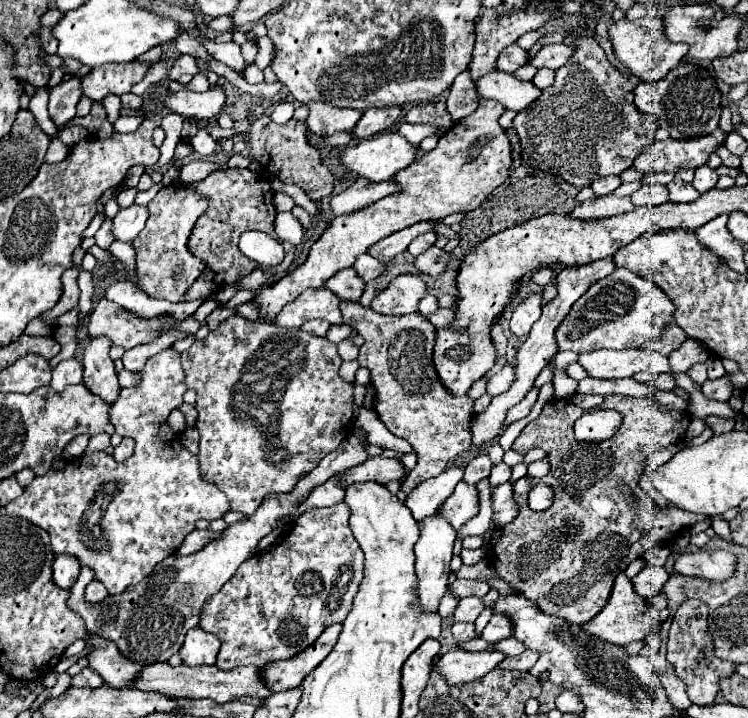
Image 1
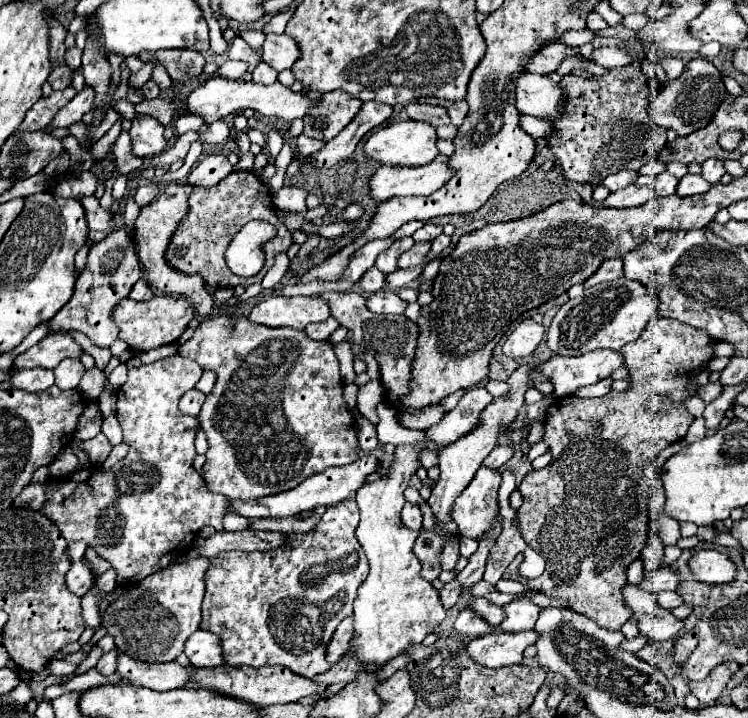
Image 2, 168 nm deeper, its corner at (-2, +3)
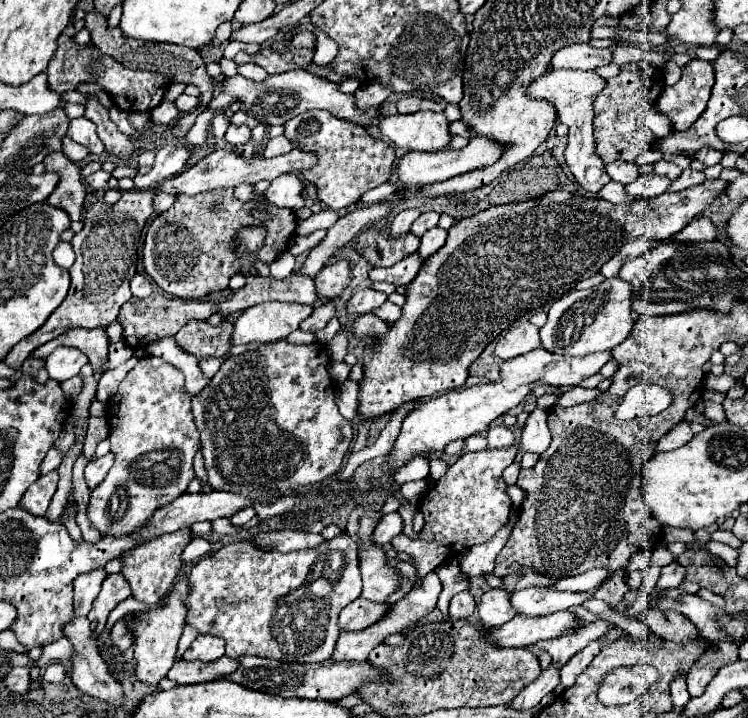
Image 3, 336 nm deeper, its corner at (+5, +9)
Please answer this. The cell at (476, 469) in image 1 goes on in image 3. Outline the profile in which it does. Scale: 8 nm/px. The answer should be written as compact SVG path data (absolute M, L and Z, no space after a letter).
M493 425L487 431L487 441L489 449L501 449L501 447L511 447L515 443L515 435L509 427L505 425Z

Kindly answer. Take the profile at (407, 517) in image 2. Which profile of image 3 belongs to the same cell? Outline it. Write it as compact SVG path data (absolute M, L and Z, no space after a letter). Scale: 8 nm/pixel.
M389 513L379 519L379 523L373 529L373 543L375 545L385 545L393 537L397 537L403 531L403 519L399 513Z

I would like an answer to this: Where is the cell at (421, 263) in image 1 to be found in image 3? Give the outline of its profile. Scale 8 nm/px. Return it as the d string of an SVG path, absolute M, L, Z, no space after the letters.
M369 227L355 239L355 251L371 263L371 267L389 267L419 249L419 237L405 233L391 237L387 227Z

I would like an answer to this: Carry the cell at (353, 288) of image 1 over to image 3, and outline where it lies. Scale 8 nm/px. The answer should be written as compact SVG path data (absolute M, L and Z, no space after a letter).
M413 253L405 259L401 259L399 263L395 263L393 267L387 269L371 269L369 279L371 281L389 281L393 285L407 285L415 279L415 275L419 273L423 265L423 259L419 257L419 253Z

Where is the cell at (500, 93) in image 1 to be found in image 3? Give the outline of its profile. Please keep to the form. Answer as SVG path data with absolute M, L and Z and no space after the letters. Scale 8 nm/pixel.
M557 69L541 75L541 79L535 79L533 87L529 87L529 95L535 99L549 99L555 109L561 123L569 127L569 143L565 149L565 161L575 175L577 183L589 191L599 193L603 185L607 185L611 179L605 171L605 165L601 157L595 153L595 137L593 137L593 101L595 97L605 89L607 81L599 77L595 71L573 71L573 69Z

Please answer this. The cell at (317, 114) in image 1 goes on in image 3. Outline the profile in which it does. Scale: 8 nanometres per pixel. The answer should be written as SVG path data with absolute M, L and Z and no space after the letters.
M307 111L305 115L293 117L285 127L285 137L293 141L293 145L301 151L313 153L317 163L311 169L303 169L301 177L315 185L317 197L329 209L345 209L355 205L363 193L385 183L395 169L395 149L383 141L375 139L361 127L353 127L353 123L345 123L329 111Z

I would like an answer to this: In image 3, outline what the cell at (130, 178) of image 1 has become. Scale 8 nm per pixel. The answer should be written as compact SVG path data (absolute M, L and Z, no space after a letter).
M101 169L87 177L86 181L89 186L93 188L93 190L98 191L104 190L104 188L107 187L107 182L109 179L110 177L106 177L106 172Z

